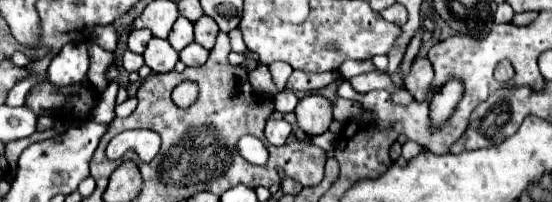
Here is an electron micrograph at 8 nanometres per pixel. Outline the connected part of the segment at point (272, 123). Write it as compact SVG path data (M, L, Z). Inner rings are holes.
M268 119L268 123L266 123L266 139L268 139L270 145L276 145L276 147L284 145L290 133L292 133L292 125L286 119L282 119L282 121Z

